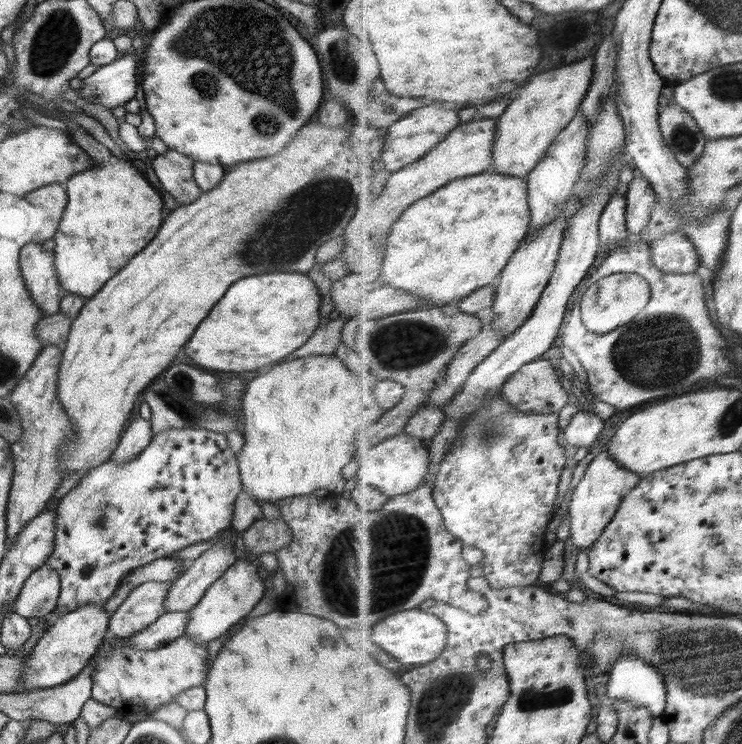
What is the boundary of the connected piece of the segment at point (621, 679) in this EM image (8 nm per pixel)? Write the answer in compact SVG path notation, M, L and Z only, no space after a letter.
M626 654L611 670L606 695L610 700L636 704L638 708L652 708L656 717L663 716L668 707L666 676L650 662L636 654Z

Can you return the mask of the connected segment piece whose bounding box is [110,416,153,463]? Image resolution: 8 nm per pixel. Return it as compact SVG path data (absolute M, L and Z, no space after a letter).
M140 416L134 418L122 431L118 447L114 449L110 459L118 463L132 461L152 441L152 435L151 421Z

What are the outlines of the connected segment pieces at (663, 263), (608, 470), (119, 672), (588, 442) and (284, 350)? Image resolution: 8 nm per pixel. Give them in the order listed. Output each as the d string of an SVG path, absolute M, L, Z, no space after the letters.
M674 232L674 234L668 234L664 238L658 238L658 240L650 243L650 246L655 252L653 258L655 258L656 266L667 273L697 273L700 267L703 266L703 258L701 258L699 248L696 247L696 243L684 232Z
M610 450L602 452L589 465L585 477L579 482L572 501L570 502L571 513L571 536L580 552L589 552L607 532L608 525L616 518L624 498L632 490L636 489L642 480L640 474L626 470L620 466L620 462L610 456Z
M112 636L96 652L96 670L92 674L91 697L115 708L121 717L137 712L151 713L176 700L180 692L206 682L208 646L194 644L180 636L154 650L128 648L122 638Z
M581 410L564 430L568 443L577 447L590 447L606 430L606 422L597 413Z
M273 273L240 278L226 289L220 302L216 302L214 308L200 322L192 338L186 342L184 352L204 370L210 368L220 372L254 372L260 366L280 362L308 341L316 327L323 323L318 311L321 300L318 288L306 275Z

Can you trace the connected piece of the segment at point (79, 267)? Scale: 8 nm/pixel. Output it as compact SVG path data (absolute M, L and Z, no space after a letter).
M46 118L44 124L64 130L80 148L84 149L88 156L91 156L92 167L81 173L68 177L65 183L68 203L64 207L60 225L54 233L55 248L53 254L54 269L58 278L59 286L64 292L82 296L85 300L94 296L104 284L115 276L120 269L128 265L128 262L142 251L145 246L156 236L162 225L162 201L156 184L149 177L144 164L131 160L122 160L108 150L106 146L94 139L92 135L76 124L72 119L60 121L56 118Z

